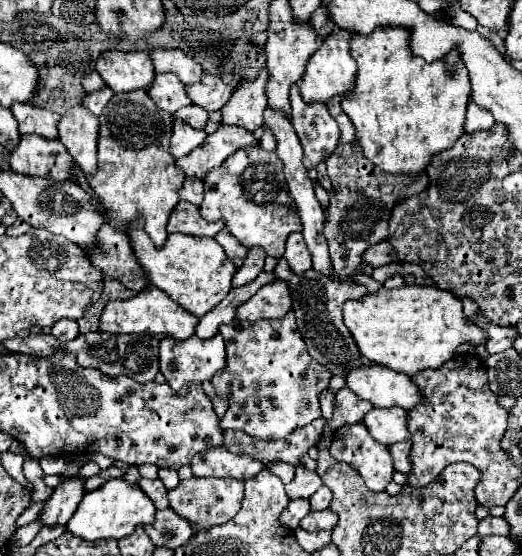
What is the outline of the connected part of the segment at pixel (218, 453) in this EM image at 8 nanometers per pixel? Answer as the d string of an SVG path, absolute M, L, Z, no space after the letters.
M214 447L192 459L192 471L196 477L232 477L232 479L250 479L264 469L262 461L252 457L236 457L226 447Z

